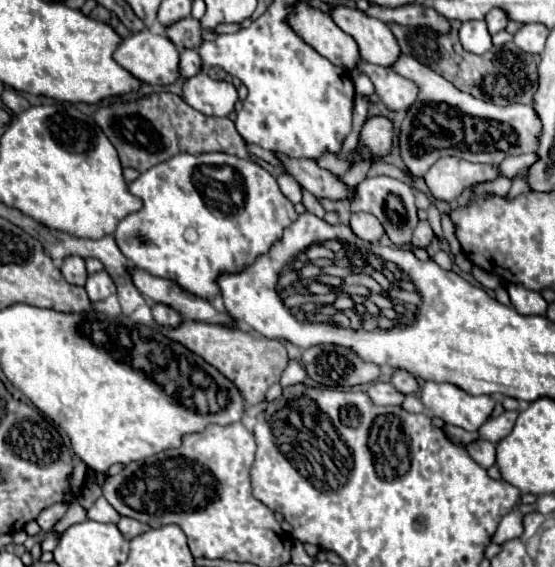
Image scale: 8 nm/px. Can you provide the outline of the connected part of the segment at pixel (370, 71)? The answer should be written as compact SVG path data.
M361 61L357 65L357 71L351 71L355 77L357 73L365 73L371 77L375 85L375 93L383 101L383 105L391 111L407 111L413 101L417 99L417 85L401 75L397 75L393 69L373 65L367 61Z

